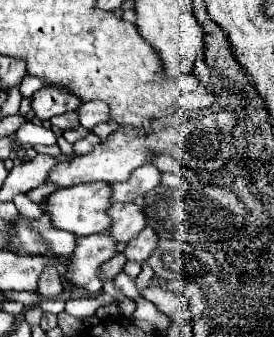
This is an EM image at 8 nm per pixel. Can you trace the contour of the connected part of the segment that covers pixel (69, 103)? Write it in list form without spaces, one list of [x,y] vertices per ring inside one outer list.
[[[41,87],[31,99],[31,109],[33,109],[35,117],[39,117],[41,121],[47,121],[55,115],[75,111],[79,105],[81,105],[81,101],[75,95],[71,95],[59,87]]]

